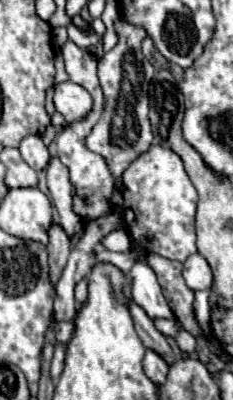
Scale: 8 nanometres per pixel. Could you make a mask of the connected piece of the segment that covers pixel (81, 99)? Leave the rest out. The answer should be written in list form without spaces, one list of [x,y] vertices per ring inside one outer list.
[[[65,81],[65,83],[57,83],[53,89],[55,89],[53,93],[55,109],[65,117],[67,123],[79,121],[89,113],[93,99],[81,85]]]

